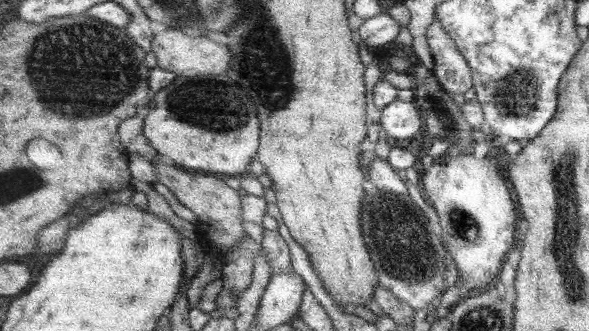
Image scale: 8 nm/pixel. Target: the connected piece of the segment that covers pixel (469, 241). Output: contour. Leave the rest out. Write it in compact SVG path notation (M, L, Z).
M481 153L443 155L443 161L437 160L425 170L421 182L428 204L433 204L439 210L446 248L457 266L459 275L462 275L456 284L465 287L464 291L468 294L475 293L475 289L481 284L492 287L499 277L503 262L506 262L507 252L515 248L515 228L518 228L519 223L511 190L507 186L507 180L499 172L496 159L484 158Z

